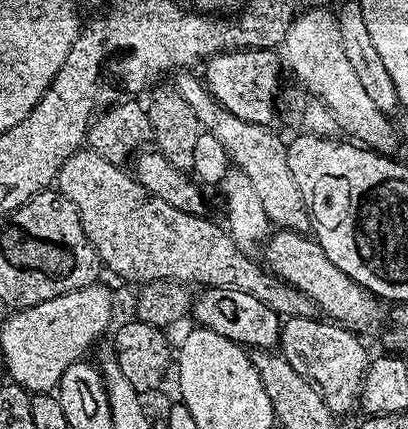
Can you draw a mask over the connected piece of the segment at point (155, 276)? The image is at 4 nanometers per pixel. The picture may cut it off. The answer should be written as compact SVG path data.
M77 149L57 169L55 190L77 210L83 232L88 236L90 244L97 249L98 259L103 263L104 269L106 266L111 273L118 274L129 282L144 284L169 278L173 282L186 284L198 282L198 287L201 288L229 286L239 292L251 292L255 300L263 300L263 304L270 306L279 315L305 316L310 313L310 303L294 287L278 280L260 265L257 267L249 259L250 255L242 252L237 243L230 238L224 225L216 226L211 219L201 214L184 214L179 208L171 208L167 200L159 200L159 196L147 192L147 188L143 188L130 171L128 174L118 163L108 162L102 154L96 154L94 150Z

